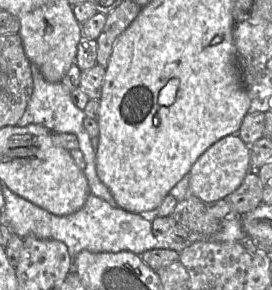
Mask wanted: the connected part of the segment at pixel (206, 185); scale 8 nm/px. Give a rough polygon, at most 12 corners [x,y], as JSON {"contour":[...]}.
{"contour":[[237,134],[193,164],[189,191],[205,204],[225,199],[250,171]]}

